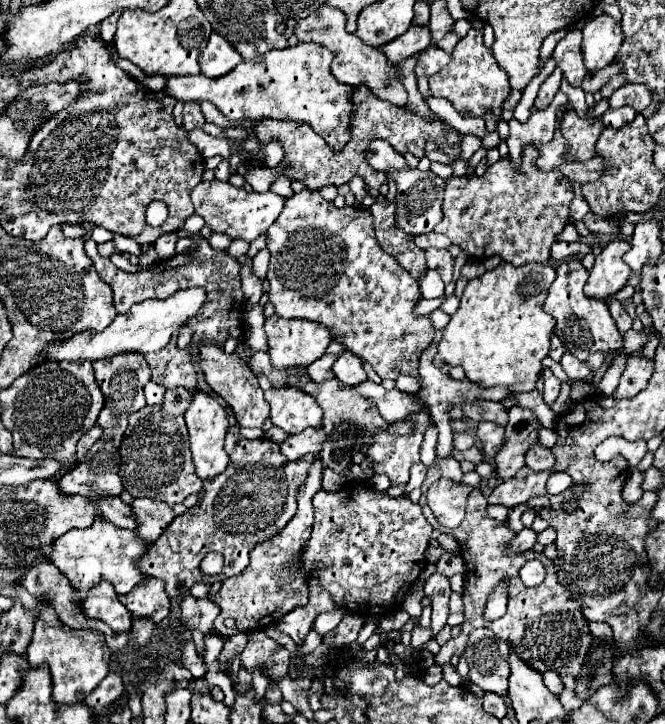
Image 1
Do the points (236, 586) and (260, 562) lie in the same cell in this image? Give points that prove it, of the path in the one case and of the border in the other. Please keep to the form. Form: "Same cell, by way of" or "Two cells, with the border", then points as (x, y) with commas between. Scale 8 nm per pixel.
Same cell, by way of (251, 577)

